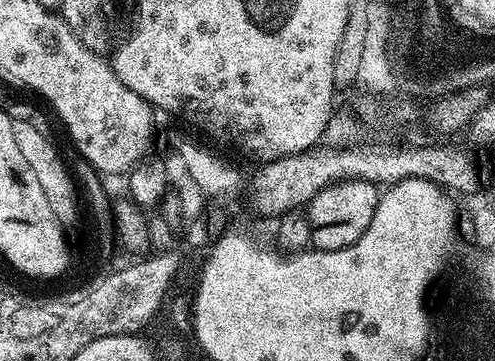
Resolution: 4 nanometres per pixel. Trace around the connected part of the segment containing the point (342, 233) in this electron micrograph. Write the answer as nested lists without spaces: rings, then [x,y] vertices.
[[[361,178],[331,182],[308,203],[306,213],[311,222],[311,245],[317,250],[341,250],[365,237],[373,229],[381,191],[377,183]]]

